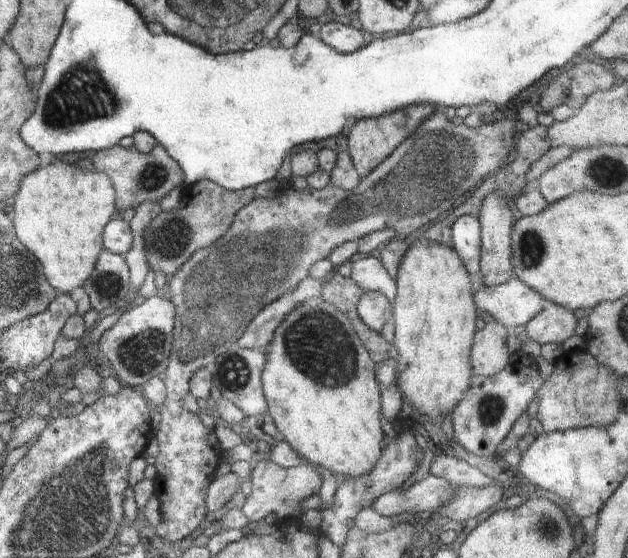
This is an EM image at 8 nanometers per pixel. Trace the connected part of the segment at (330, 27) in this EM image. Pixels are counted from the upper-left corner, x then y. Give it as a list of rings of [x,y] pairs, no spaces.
[[[329,22],[323,24],[319,39],[331,49],[341,53],[353,53],[366,43],[366,33],[351,26]]]

